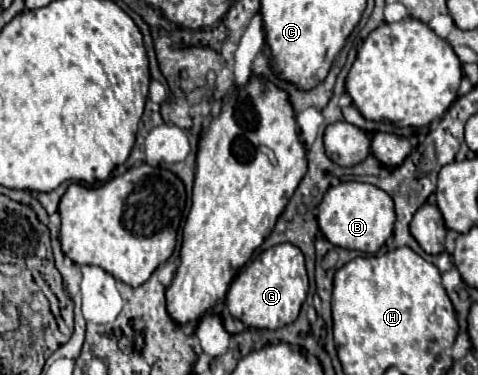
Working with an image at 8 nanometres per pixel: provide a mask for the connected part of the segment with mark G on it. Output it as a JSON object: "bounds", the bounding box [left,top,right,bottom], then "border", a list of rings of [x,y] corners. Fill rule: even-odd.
{"bounds":[227,242,309,330],"border":[[[285,242],[265,250],[259,258],[255,258],[247,268],[237,274],[227,292],[227,308],[245,326],[277,330],[295,322],[307,298],[307,292],[309,280],[305,272],[305,258],[297,246]]]}

